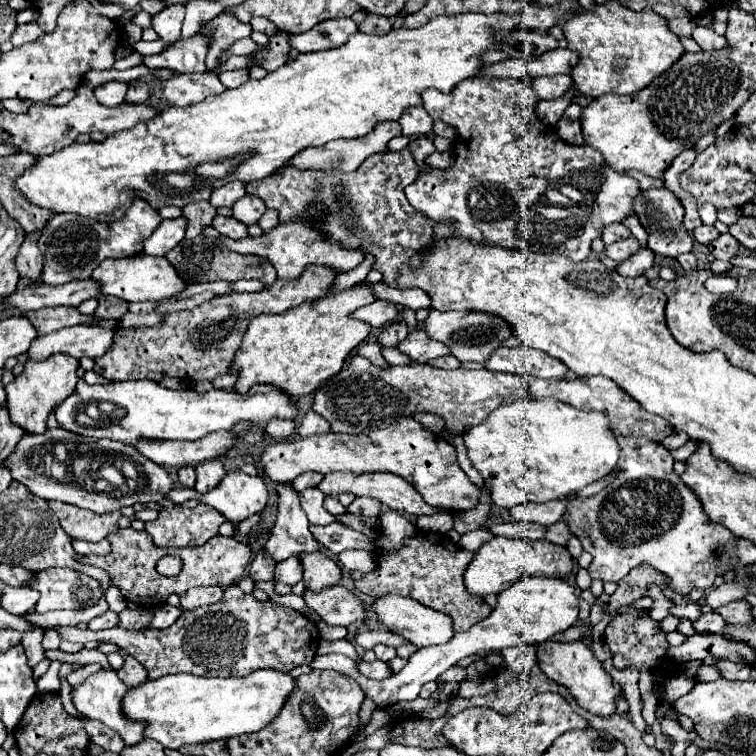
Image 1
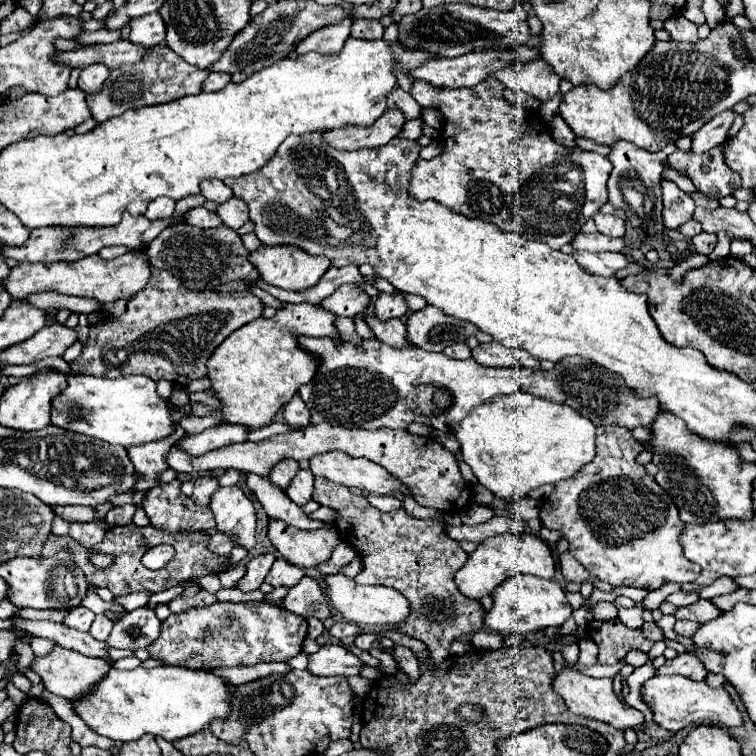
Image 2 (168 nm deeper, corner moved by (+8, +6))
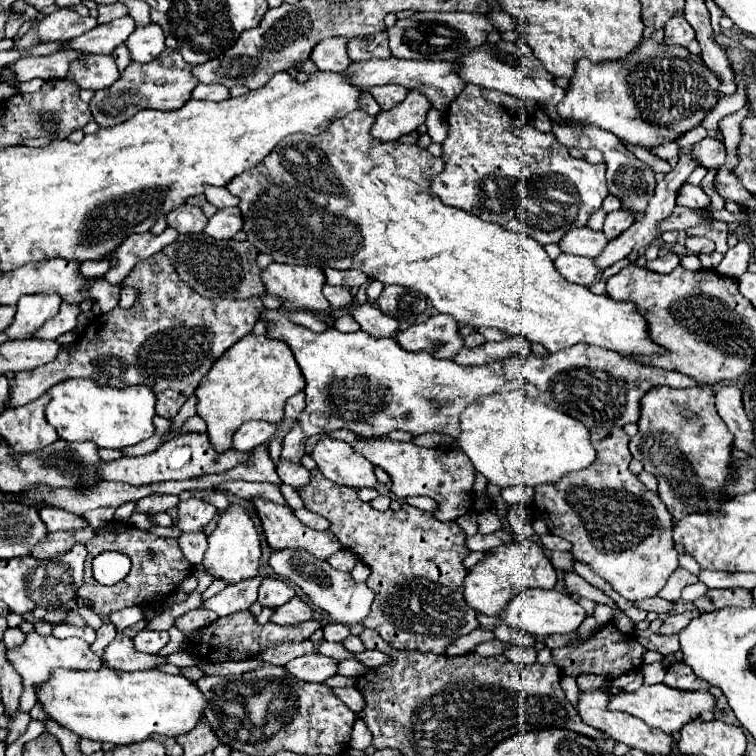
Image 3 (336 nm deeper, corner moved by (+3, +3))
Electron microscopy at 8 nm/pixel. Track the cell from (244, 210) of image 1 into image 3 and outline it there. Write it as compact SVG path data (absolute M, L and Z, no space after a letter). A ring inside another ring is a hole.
M223 208L215 216L209 218L207 228L203 230L207 236L213 236L217 240L227 240L235 236L243 228L243 218L239 208Z

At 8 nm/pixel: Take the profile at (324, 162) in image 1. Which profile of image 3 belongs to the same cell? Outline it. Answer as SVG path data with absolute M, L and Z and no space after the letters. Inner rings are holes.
M409 90L409 96L391 110L381 110L371 128L371 136L381 142L395 142L401 136L417 130L425 122L425 114L431 108L429 100L421 92Z

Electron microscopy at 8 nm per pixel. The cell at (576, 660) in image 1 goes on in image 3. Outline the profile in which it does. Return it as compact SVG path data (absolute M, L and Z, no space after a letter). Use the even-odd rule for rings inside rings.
M601 688L591 690L591 692L579 692L577 712L579 712L581 720L585 724L601 730L607 738L611 738L615 742L623 742L629 748L639 748L645 754L669 754L671 752L671 746L673 746L671 734L665 734L659 728L651 728L641 718L631 716L627 712L613 712L613 710L609 710L609 706L607 706L609 704L609 698L611 698L611 694L605 692L605 690L601 690Z

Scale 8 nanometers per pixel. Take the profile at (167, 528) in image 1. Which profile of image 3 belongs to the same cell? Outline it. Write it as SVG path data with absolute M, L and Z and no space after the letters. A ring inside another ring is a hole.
M151 494L151 496L145 496L137 502L137 512L143 512L143 514L159 514L159 512L167 512L171 508L175 508L179 504L179 496L173 496L173 494Z

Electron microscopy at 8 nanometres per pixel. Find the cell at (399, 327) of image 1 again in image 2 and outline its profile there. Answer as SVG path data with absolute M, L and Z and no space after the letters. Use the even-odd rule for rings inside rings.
M392 293L392 295L378 295L378 299L374 301L374 313L378 319L382 321L388 321L388 319L394 319L394 317L402 317L406 311L408 311L408 305L406 305L406 299L404 299L404 293Z

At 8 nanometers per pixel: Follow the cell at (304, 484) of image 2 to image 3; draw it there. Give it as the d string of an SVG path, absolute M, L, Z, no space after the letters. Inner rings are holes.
M279 460L277 474L279 474L281 482L289 484L295 492L299 492L301 488L305 488L311 482L309 470L305 466L301 466L301 464L289 464L285 460Z

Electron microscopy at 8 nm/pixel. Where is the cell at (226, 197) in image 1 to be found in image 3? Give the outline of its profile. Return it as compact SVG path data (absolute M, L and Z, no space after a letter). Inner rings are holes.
M205 186L205 196L207 200L217 206L219 210L221 208L227 208L227 206L237 206L239 200L237 196L233 196L227 188L217 188L217 186Z

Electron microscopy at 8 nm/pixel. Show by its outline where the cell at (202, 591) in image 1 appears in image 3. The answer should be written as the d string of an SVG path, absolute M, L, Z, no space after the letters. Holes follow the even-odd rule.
M195 608L195 610L189 610L185 612L183 616L179 616L175 620L175 626L183 632L183 634L189 634L189 632L195 632L197 628L203 628L205 624L217 620L217 614L207 610L207 608Z

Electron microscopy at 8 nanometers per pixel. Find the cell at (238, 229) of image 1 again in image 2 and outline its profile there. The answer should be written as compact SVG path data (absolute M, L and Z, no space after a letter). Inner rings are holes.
M194 207L190 211L184 213L184 223L192 225L192 227L220 227L222 221L220 217L216 217L216 213L206 211L204 207Z

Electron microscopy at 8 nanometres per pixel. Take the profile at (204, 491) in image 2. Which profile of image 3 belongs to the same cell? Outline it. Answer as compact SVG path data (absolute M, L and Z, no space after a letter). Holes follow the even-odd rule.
M191 498L187 504L179 504L179 528L183 532L199 532L217 514L217 508L205 498Z

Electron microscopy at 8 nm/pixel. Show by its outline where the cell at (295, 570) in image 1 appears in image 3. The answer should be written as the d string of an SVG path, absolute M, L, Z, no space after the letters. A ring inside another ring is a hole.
M265 578L261 588L259 588L257 602L261 606L277 608L277 606L289 602L293 596L295 596L295 590L285 580L281 580L281 578Z

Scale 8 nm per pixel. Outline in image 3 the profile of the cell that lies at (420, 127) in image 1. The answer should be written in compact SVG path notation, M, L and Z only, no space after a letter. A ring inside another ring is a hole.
M387 84L387 86L373 86L371 90L371 96L377 100L377 104L383 108L383 110L391 110L393 106L401 104L401 100L407 98L409 90L405 86L399 86L399 84Z

